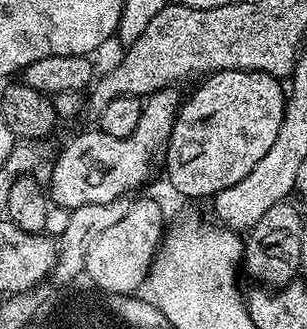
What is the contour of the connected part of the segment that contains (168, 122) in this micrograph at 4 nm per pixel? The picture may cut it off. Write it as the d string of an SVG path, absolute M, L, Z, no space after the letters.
M173 86L153 92L143 101L138 118L138 130L126 138L110 138L110 134L93 130L80 132L60 152L52 168L50 200L55 207L69 210L112 202L127 197L127 192L140 188L152 172L152 159L156 151L167 145L176 116L182 103L181 89Z

